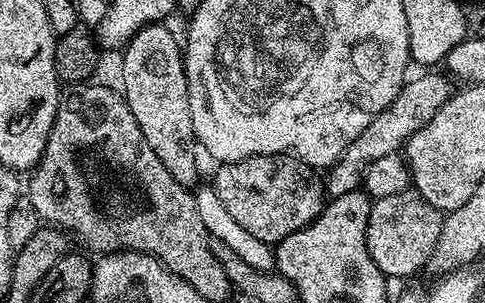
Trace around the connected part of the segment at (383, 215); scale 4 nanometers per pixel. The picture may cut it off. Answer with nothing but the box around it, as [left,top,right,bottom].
[366,188,443,279]

